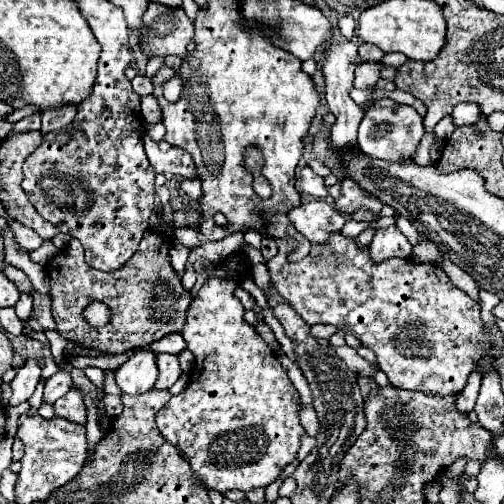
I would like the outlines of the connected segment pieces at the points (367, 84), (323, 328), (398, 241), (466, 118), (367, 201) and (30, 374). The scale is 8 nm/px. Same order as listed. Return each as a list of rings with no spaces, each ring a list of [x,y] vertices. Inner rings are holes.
[[[365,62],[365,64],[359,64],[357,70],[355,70],[355,88],[371,88],[377,84],[377,80],[381,78],[379,72],[381,72],[383,64],[377,62],[377,64],[371,64],[371,62]]]
[[[329,324],[311,326],[311,336],[315,336],[315,338],[325,338],[325,340],[329,340],[335,332],[337,332],[337,330],[335,330],[333,326],[329,326]]]
[[[393,224],[385,230],[379,230],[373,236],[371,242],[371,258],[375,262],[399,256],[399,258],[409,258],[413,252],[413,244],[407,240],[407,236]]]
[[[461,102],[453,110],[453,122],[455,126],[473,126],[483,116],[481,108],[475,102]]]
[[[341,180],[343,184],[343,194],[335,200],[335,206],[345,212],[347,216],[351,216],[353,212],[357,212],[359,208],[367,208],[371,210],[375,216],[381,212],[381,202],[373,196],[369,196],[369,192],[365,192],[363,188],[359,188],[355,182],[351,180]]]
[[[35,360],[25,362],[25,366],[19,368],[19,372],[17,372],[17,378],[11,382],[13,396],[9,400],[9,406],[25,402],[35,392],[39,378],[41,378],[41,368],[35,364]]]

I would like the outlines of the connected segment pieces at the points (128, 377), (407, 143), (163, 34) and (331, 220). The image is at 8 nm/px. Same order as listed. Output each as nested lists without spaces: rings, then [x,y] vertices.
[[[133,350],[127,362],[115,370],[117,386],[127,394],[143,394],[157,382],[157,354],[153,350]]]
[[[397,104],[393,108],[375,108],[375,110],[365,112],[359,124],[359,146],[365,154],[373,158],[397,162],[403,158],[413,158],[423,134],[425,134],[423,118],[413,110],[413,106]]]
[[[149,2],[143,16],[141,50],[147,56],[185,56],[187,44],[195,36],[195,24],[187,18],[183,8],[165,8]]]
[[[311,200],[293,208],[289,220],[311,242],[329,242],[329,234],[339,232],[347,222],[335,206],[323,200]]]

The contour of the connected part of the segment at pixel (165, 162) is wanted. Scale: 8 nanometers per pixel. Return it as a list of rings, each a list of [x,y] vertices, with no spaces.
[[[147,134],[143,136],[145,142],[145,152],[147,158],[153,166],[155,172],[163,172],[163,174],[171,174],[177,178],[195,178],[197,174],[197,166],[193,164],[193,158],[179,148],[171,148],[169,152],[161,152],[157,142],[153,142]]]

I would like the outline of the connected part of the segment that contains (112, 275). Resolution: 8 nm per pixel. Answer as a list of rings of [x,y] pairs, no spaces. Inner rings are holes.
[[[149,230],[149,232],[145,232],[135,256],[129,258],[125,266],[121,266],[119,270],[113,270],[113,272],[101,272],[101,270],[91,268],[85,262],[81,242],[77,238],[71,238],[67,248],[61,250],[57,256],[53,256],[45,266],[49,272],[49,280],[51,280],[53,320],[57,324],[57,330],[67,340],[81,342],[85,346],[91,346],[91,348],[97,348],[97,350],[103,350],[109,354],[123,354],[133,348],[145,348],[145,346],[161,340],[167,334],[181,332],[185,318],[187,318],[187,308],[193,302],[193,296],[189,290],[185,290],[185,286],[181,284],[181,276],[175,272],[175,268],[171,264],[171,254],[169,254],[171,244],[173,244],[171,236],[163,236],[163,232]],[[93,300],[99,300],[113,310],[113,320],[103,328],[91,328],[81,320],[81,302],[93,302]]]

